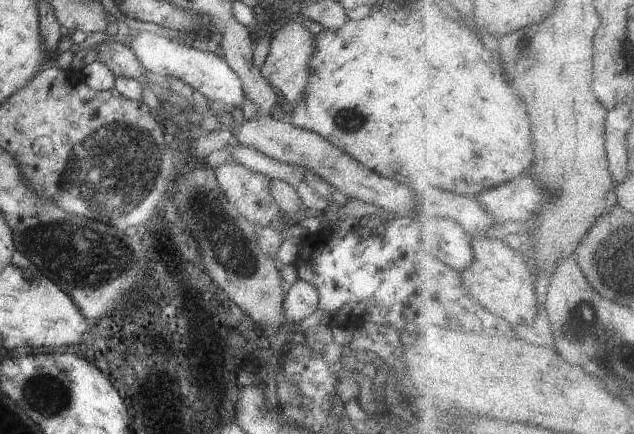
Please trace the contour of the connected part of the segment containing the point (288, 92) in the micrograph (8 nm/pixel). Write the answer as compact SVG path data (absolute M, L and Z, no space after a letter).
M287 22L274 33L270 41L270 51L261 65L261 75L271 84L276 93L298 108L303 104L305 89L309 83L309 59L315 51L316 36L311 34L301 22Z

